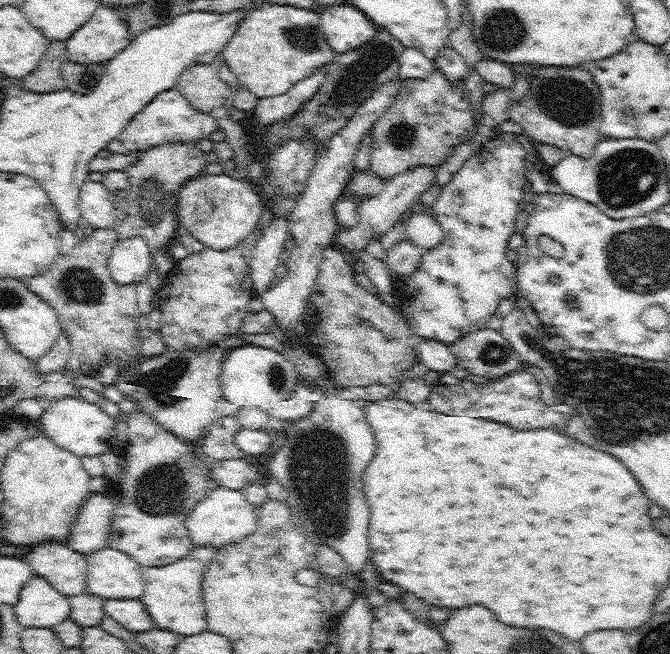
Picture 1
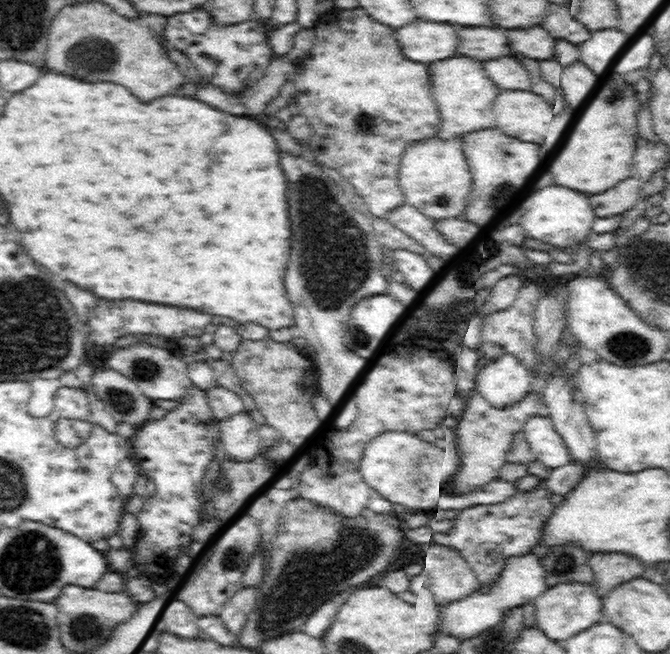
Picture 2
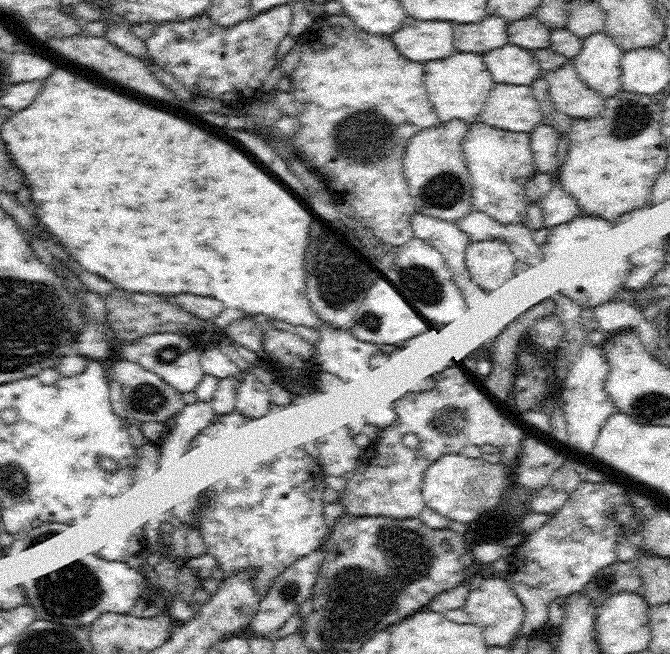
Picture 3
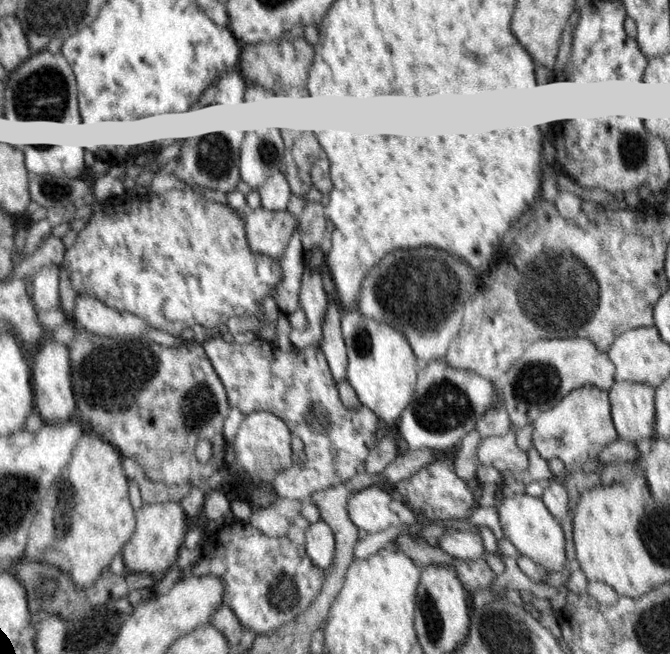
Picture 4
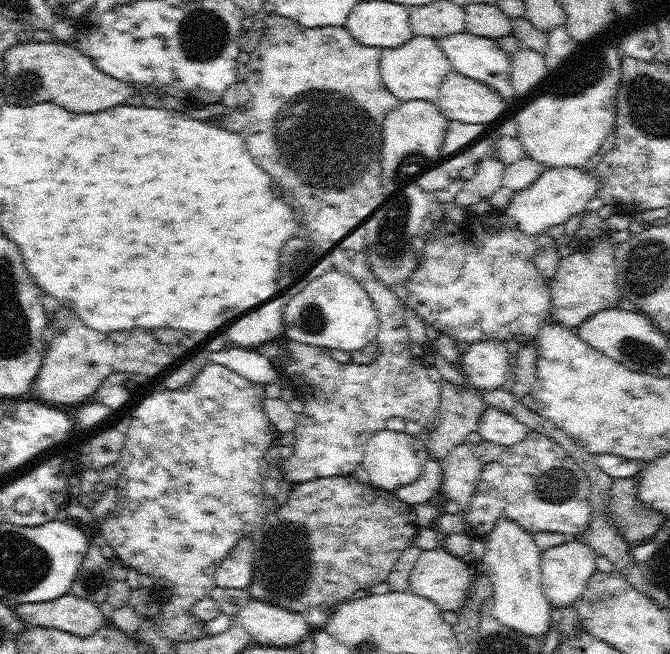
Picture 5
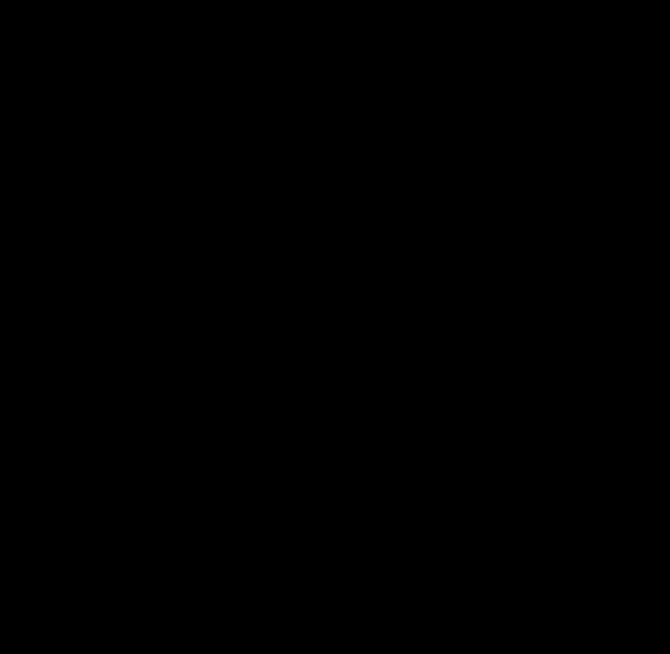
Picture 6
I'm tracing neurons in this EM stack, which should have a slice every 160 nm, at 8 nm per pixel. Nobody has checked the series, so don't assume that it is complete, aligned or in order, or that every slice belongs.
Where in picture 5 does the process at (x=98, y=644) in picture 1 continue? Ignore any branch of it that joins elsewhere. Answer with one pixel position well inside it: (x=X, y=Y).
(x=480, y=20)

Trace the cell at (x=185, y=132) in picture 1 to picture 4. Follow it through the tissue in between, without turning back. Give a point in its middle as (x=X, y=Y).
(x=270, y=585)

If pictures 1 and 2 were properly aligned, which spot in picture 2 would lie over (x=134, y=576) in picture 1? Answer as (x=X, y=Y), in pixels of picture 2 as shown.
(x=506, y=118)

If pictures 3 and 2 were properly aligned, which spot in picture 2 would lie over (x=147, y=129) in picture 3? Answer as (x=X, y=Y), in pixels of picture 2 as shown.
(x=129, y=140)

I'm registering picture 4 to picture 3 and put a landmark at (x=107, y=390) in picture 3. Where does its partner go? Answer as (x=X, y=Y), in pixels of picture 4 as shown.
(x=210, y=74)

